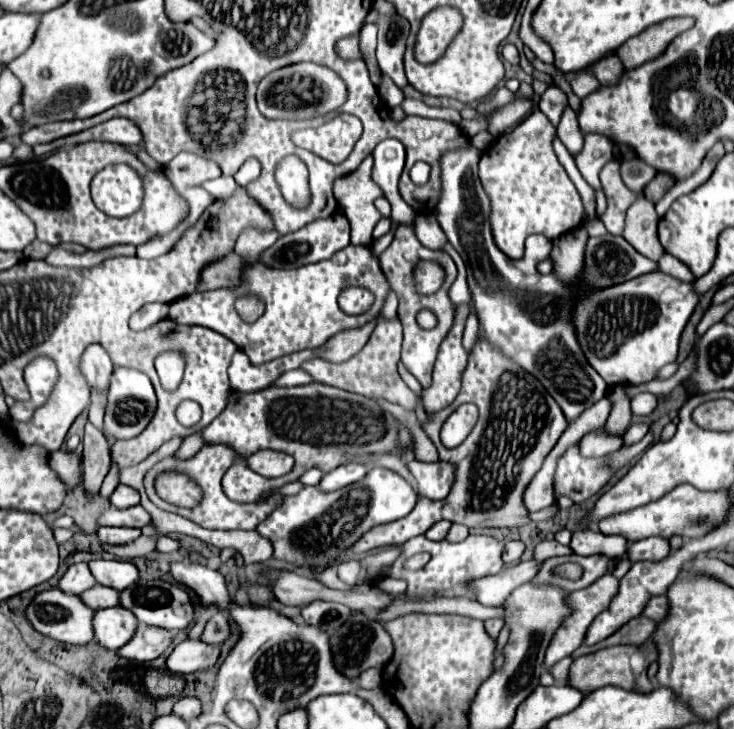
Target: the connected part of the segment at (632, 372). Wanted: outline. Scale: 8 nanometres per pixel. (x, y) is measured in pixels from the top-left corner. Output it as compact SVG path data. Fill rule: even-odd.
M661 270L643 274L639 278L629 280L627 284L617 284L607 288L605 292L593 292L593 296L581 296L575 304L575 324L577 336L581 340L581 348L585 348L585 356L593 368L603 376L609 386L615 384L647 384L659 376L659 370L677 360L681 334L699 304L699 294L693 284L681 282Z

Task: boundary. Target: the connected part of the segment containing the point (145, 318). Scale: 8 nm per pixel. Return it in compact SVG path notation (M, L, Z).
M153 303L149 306L143 306L133 318L131 318L131 329L141 331L149 328L158 321L167 318L169 312L169 304Z

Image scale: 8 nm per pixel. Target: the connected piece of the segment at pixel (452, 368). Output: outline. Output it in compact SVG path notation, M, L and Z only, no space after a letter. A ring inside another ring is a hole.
M457 306L455 324L441 342L441 354L437 354L433 368L433 384L431 388L423 390L423 406L427 412L437 412L449 406L461 390L461 376L467 368L467 350L461 344L467 314L469 306Z

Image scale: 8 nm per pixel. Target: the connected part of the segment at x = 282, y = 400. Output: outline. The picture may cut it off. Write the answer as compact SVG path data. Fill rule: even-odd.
M307 384L307 386L295 386L295 388L279 388L271 386L259 392L231 392L225 410L207 426L201 430L201 436L205 444L229 444L237 452L237 460L223 476L223 492L233 502L255 502L265 490L279 488L287 482L299 480L299 476L309 468L319 468L323 472L331 472L333 468L347 464L353 454L379 454L379 452L393 452L397 450L397 424L395 418L389 412L383 412L371 398L345 392L335 386L325 384ZM259 450L283 450L287 454L293 454L295 466L287 476L281 478L265 478L261 474L255 474L247 466L247 458Z

